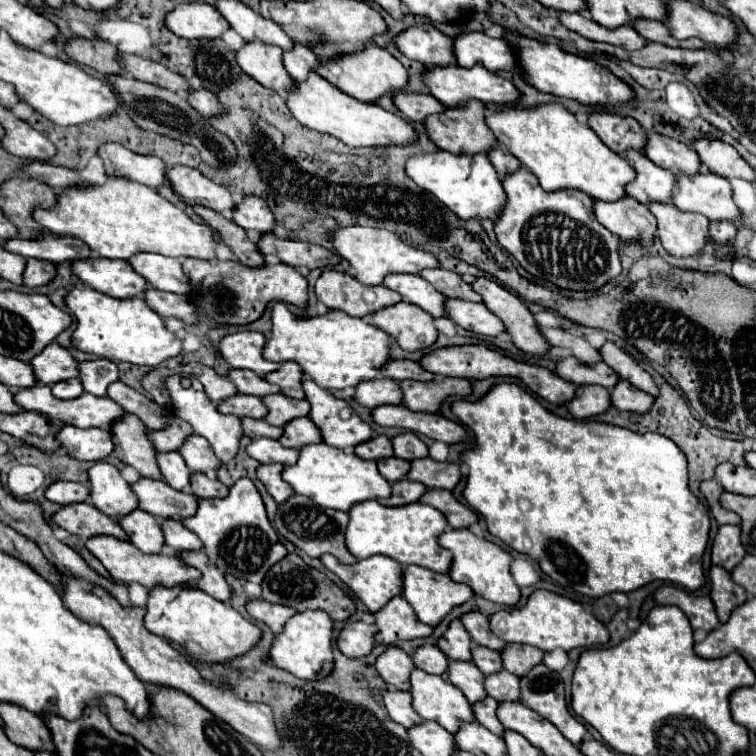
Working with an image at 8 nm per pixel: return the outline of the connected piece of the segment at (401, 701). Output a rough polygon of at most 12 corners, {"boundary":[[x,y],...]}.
{"boundary":[[391,689],[383,701],[405,729],[425,723],[411,705],[411,693]]}

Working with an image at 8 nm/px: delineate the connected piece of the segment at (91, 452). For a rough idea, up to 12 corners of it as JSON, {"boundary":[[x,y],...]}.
{"boundary":[[65,425],[57,433],[67,455],[101,461],[115,449],[107,429]]}

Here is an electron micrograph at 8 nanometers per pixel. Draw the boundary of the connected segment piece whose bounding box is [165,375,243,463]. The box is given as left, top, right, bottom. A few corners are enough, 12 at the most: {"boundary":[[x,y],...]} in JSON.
{"boundary":[[165,381],[175,415],[211,443],[223,463],[237,455],[241,419],[223,415],[201,383]]}

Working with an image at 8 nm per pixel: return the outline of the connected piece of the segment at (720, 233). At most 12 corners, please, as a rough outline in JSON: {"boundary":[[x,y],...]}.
{"boundary":[[709,223],[715,243],[727,245],[735,239],[733,223]]}

